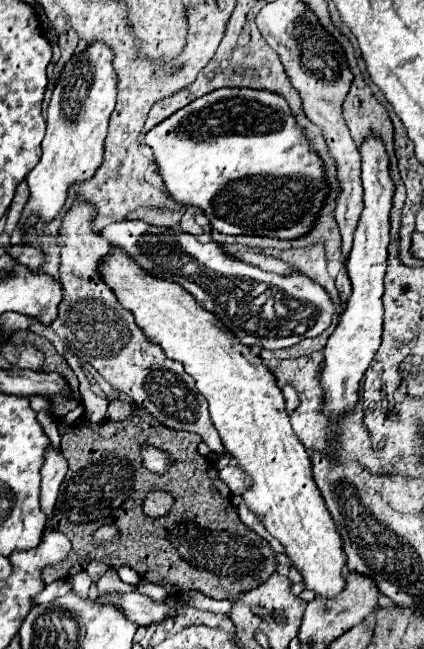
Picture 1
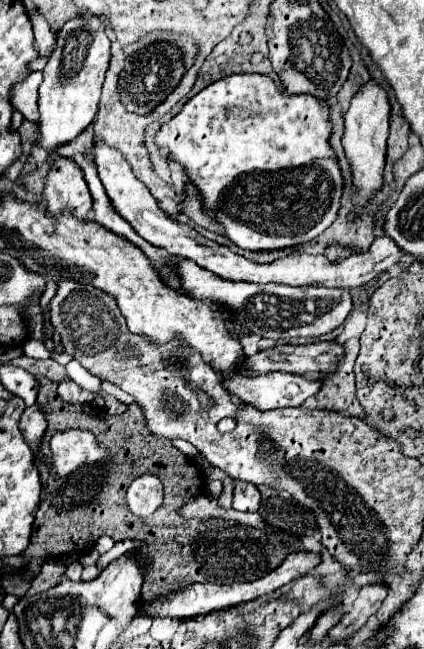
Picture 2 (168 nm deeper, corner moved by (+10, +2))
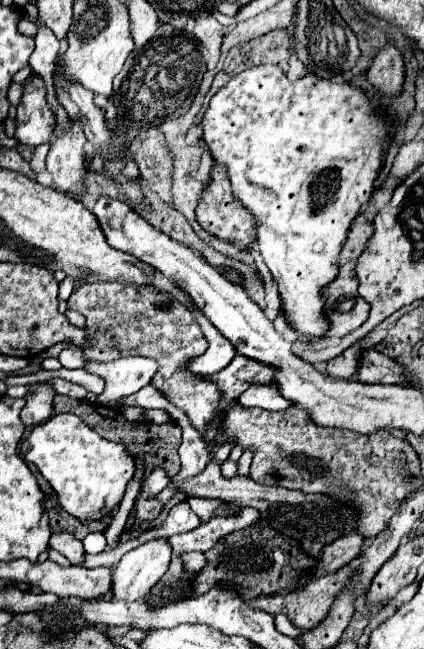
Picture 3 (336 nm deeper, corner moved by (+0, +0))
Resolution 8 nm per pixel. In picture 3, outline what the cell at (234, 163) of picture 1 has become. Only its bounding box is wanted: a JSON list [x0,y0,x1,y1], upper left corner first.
[200,66,388,336]

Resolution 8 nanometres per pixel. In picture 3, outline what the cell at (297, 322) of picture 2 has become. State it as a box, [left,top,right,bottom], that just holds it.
[322,262,370,336]

